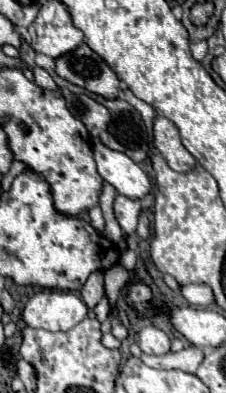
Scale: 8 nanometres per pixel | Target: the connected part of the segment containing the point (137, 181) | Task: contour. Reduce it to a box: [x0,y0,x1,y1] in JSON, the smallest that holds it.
[92,139,150,199]

